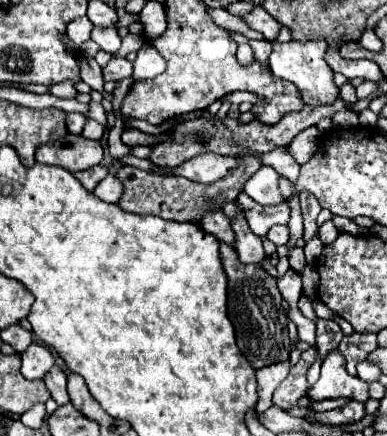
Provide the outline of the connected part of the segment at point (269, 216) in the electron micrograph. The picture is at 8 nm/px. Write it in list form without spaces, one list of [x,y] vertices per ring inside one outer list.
[[[244,193],[238,195],[236,203],[240,205],[250,229],[258,237],[264,237],[272,225],[288,223],[288,217],[290,217],[288,203],[280,203],[280,205],[272,205],[272,207],[260,207],[258,203],[252,203],[252,199],[248,199],[248,195],[244,195]]]

